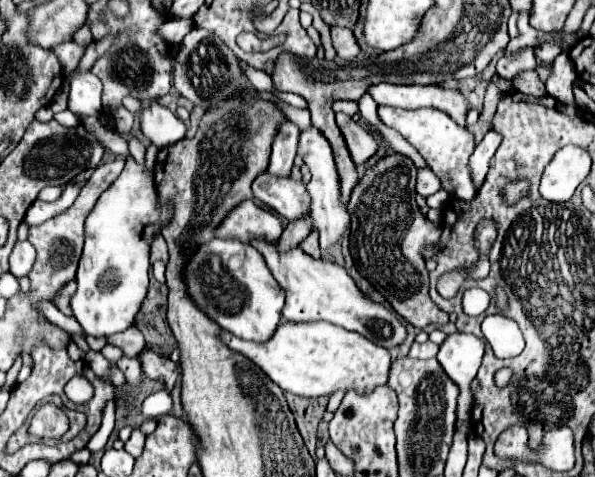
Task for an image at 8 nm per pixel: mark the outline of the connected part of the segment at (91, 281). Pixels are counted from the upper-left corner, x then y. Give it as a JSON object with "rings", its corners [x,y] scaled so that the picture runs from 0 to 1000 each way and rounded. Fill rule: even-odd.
{"rings":[[[215,323],[205,365],[165,415],[141,470],[141,518],[131,553],[131,608],[121,650],[151,704],[188,704],[225,679],[249,616],[252,516],[269,482],[289,461],[289,423],[269,423],[252,356],[229,344]]]}

